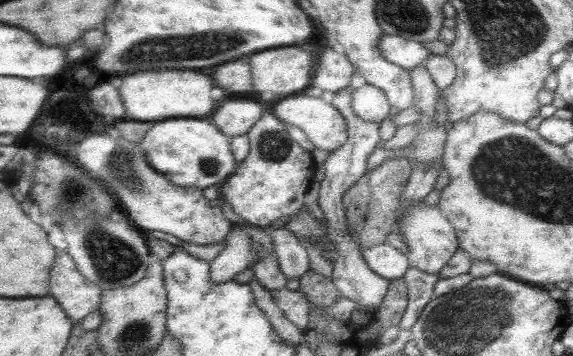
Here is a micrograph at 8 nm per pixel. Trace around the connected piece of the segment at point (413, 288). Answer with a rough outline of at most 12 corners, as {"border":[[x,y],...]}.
{"border":[[408,267],[407,303],[398,323],[409,330],[429,303],[437,275]]}

